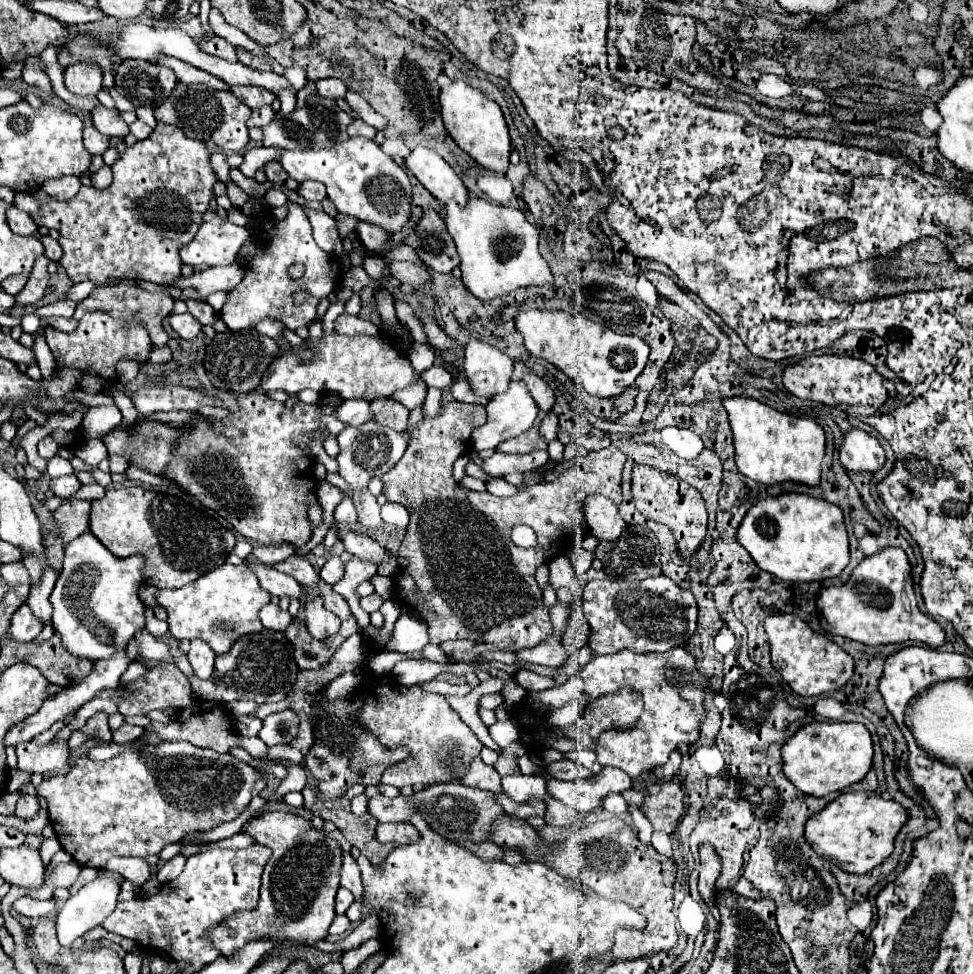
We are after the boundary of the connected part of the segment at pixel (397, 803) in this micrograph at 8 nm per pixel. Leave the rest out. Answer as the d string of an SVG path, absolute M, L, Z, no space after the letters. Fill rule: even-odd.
M376 795L368 801L368 813L374 815L380 823L406 823L412 817L412 811L408 807L408 797L384 797Z

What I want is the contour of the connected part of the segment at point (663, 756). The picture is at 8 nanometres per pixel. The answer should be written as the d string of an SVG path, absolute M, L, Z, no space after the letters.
M676 647L666 653L634 655L630 651L620 651L614 655L594 657L584 665L578 677L586 683L586 703L592 703L602 695L616 693L622 687L638 691L644 701L644 713L632 727L600 733L596 743L596 757L600 765L618 767L630 775L630 779L638 779L642 773L662 767L670 753L682 743L692 745L698 741L700 723L706 719L704 689L708 687L708 679L696 669L696 659L684 647Z

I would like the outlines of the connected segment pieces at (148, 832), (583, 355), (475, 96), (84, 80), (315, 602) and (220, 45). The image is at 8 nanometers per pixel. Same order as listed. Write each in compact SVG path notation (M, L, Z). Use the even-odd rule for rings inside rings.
M174 741L174 743L160 743L160 745L134 745L132 749L120 753L118 757L112 757L110 761L102 761L102 763L94 763L90 761L86 755L78 759L78 763L66 773L66 775L50 775L42 781L42 785L36 789L38 795L46 797L48 801L48 815L50 815L50 825L54 827L56 831L56 837L58 841L62 843L64 851L68 851L76 861L78 865L82 867L94 867L94 869L104 869L106 861L110 857L116 857L116 855L132 855L132 857L148 857L148 855L156 855L162 851L162 847L170 845L170 843L178 843L186 833L190 831L210 831L218 825L222 825L224 821L232 821L236 819L244 809L246 805L250 803L250 799L254 795L260 795L260 791L266 787L266 777L264 773L260 773L258 769L254 769L252 765L244 763L244 761L238 761L236 757L232 757L230 753L226 755L218 755L216 751L210 751L210 749L202 749L202 747L194 747L192 743L186 743L186 741Z
M524 309L516 315L516 331L524 337L524 345L532 355L556 365L594 397L622 395L634 385L634 379L642 373L650 355L650 347L642 339L618 335L602 323L594 323L566 311Z
M454 81L450 87L440 91L440 113L446 131L456 141L456 145L466 151L482 169L492 173L504 173L510 165L508 157L512 151L508 127L504 115L494 99L478 89L472 89L464 81Z
M78 63L64 69L64 85L80 97L96 97L102 91L102 71L92 63Z
M308 593L306 597L306 627L316 641L324 641L338 633L340 621L332 611L326 611L320 595Z
M208 37L204 43L202 43L202 51L206 51L208 55L214 55L214 57L220 57L220 59L226 59L230 63L236 61L236 49L224 41L222 37Z

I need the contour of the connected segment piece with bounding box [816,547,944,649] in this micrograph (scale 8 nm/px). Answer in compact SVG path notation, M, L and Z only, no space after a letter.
M886 547L872 557L866 557L854 569L846 585L824 589L816 605L830 635L840 635L874 647L914 641L936 649L944 645L944 629L938 621L918 609L912 585L912 567L906 553L900 547Z

